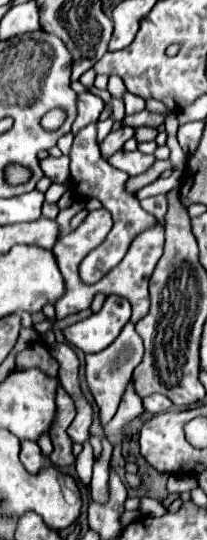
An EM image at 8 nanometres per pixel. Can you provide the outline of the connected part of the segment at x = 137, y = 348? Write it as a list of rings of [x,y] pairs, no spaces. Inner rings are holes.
[[[128,323],[124,325],[119,336],[115,339],[110,346],[108,346],[100,353],[94,353],[94,355],[86,355],[86,381],[88,381],[88,387],[100,407],[100,419],[102,419],[102,425],[106,425],[114,415],[116,415],[116,409],[118,409],[118,403],[124,395],[124,389],[132,377],[132,371],[134,367],[142,361],[144,355],[144,346],[141,337],[136,333],[134,325]]]

